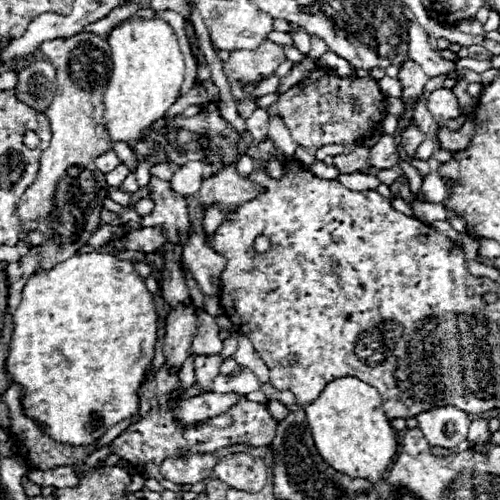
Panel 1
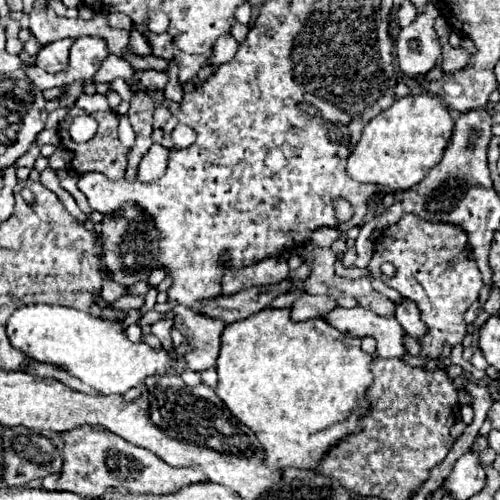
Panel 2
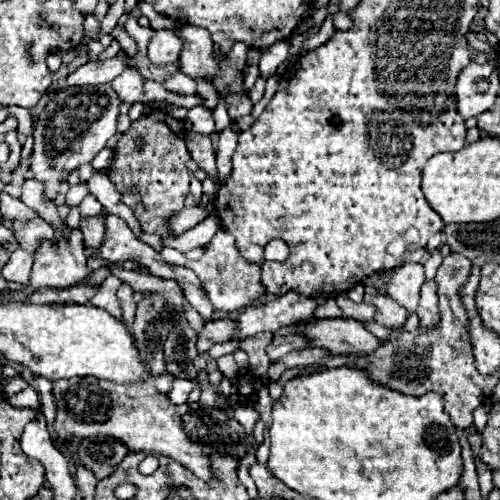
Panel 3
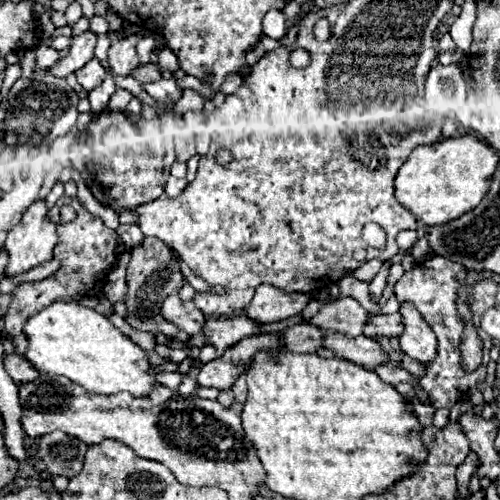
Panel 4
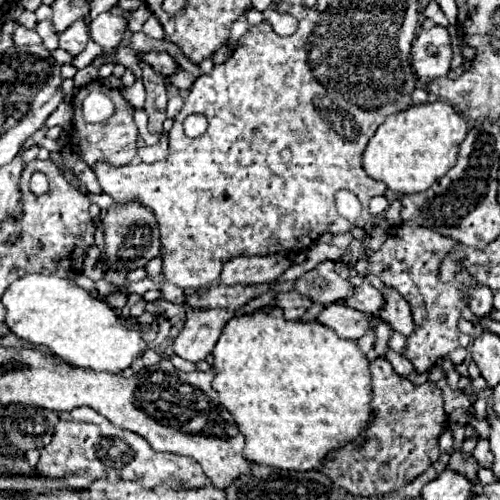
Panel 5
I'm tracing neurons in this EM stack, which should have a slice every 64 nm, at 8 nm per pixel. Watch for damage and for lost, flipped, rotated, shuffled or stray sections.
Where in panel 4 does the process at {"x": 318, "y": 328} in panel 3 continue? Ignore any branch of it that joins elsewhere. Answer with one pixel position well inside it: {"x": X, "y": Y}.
{"x": 363, "y": 350}

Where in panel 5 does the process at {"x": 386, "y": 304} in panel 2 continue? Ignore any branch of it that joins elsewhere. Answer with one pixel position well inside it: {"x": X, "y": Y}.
{"x": 368, "y": 300}

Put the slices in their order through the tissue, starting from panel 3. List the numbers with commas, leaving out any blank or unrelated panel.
3, 1, 4, 5, 2

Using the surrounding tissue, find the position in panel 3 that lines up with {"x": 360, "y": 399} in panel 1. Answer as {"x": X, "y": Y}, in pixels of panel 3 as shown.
{"x": 443, "y": 168}

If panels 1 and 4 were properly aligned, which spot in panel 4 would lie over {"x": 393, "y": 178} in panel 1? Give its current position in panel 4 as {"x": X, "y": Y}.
{"x": 191, "y": 114}

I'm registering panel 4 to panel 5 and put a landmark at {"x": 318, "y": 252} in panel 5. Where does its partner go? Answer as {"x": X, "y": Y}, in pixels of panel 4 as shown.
{"x": 346, "y": 283}

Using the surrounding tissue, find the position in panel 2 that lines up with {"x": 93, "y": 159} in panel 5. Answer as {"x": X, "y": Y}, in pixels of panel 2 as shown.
{"x": 84, "y": 180}

